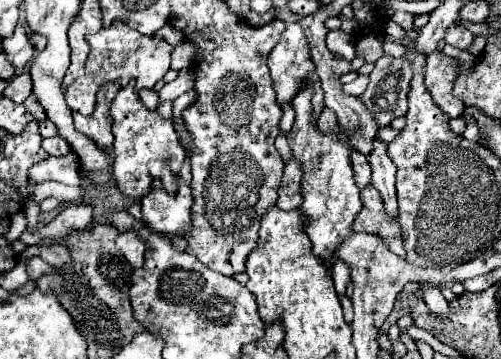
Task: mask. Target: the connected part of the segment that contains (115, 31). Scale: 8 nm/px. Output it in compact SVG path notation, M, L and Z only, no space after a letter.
M114 20L110 26L102 26L100 32L88 34L86 40L90 44L86 72L84 76L76 78L64 92L66 104L80 114L92 114L94 92L102 82L118 80L122 86L126 86L130 80L136 80L136 90L154 88L154 84L170 70L170 52L174 46L162 38L144 36L138 30L126 26L122 20Z

